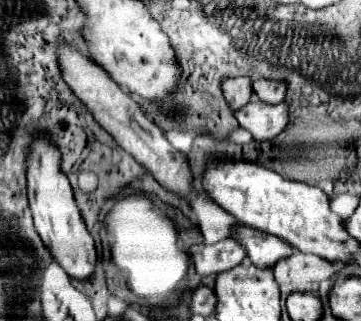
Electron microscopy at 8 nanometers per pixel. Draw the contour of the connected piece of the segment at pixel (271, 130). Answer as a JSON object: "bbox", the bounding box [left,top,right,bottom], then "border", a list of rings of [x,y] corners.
{"bbox":[235,101,287,141],"border":[[[251,101],[243,109],[235,111],[235,119],[253,135],[255,141],[269,141],[287,125],[287,103],[269,105],[263,101]]]}

